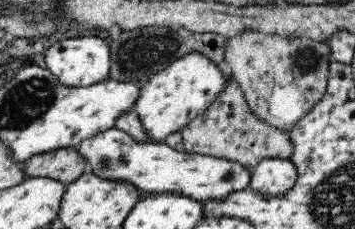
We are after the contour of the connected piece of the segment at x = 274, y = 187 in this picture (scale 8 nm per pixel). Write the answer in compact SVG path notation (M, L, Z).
M263 159L251 171L248 192L269 199L291 189L296 179L295 164L289 159Z

